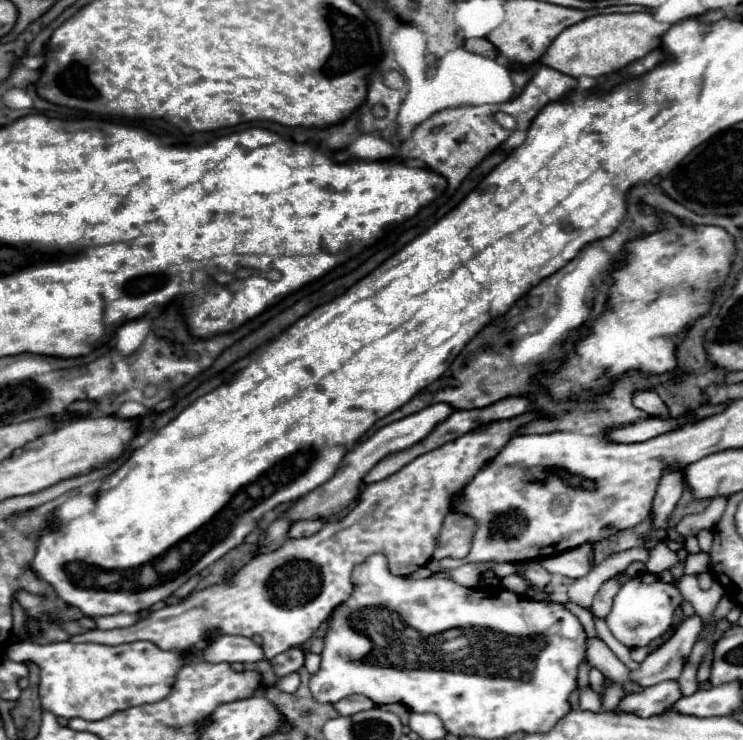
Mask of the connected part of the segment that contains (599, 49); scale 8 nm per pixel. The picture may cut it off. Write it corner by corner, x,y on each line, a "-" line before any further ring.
611,13
611,15
593,15
571,27
567,27
547,49
541,59
541,65
557,69
569,77
607,77
629,63
643,59
653,49
661,47
661,39
665,31
669,31
671,23
657,21
653,13

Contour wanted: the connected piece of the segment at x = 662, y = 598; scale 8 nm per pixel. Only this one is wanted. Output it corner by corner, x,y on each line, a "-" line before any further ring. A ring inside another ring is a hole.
639,573
619,589
613,599
613,609
605,621
615,639
621,641
625,647
643,647
649,645
653,639
661,637
671,627
671,617
681,601
683,595
673,583
663,583
653,573

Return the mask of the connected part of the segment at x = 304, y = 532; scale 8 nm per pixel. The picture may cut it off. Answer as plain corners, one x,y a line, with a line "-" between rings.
317,519
317,521
297,521
289,527
289,537
309,537
309,535
315,535
317,531
321,531
323,527
323,521

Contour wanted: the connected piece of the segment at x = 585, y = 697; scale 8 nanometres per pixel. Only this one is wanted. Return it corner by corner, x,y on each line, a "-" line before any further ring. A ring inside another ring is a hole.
591,689
581,691
579,709
583,709
583,711
593,711
593,713
603,711
603,707
601,707
601,697
599,697
595,691
591,691

